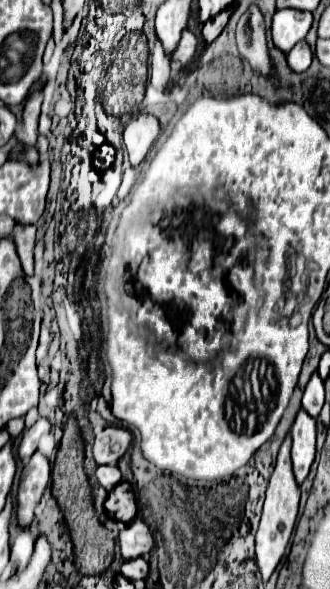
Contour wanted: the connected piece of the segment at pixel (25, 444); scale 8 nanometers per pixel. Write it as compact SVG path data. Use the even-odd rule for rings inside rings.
M39 416L39 420L35 422L35 426L31 426L31 430L27 430L27 432L23 434L23 438L21 438L19 446L17 446L17 458L23 460L23 462L27 462L27 460L33 456L33 452L37 450L39 438L41 438L49 428L51 428L51 422L49 422L47 418L43 418L43 416Z

